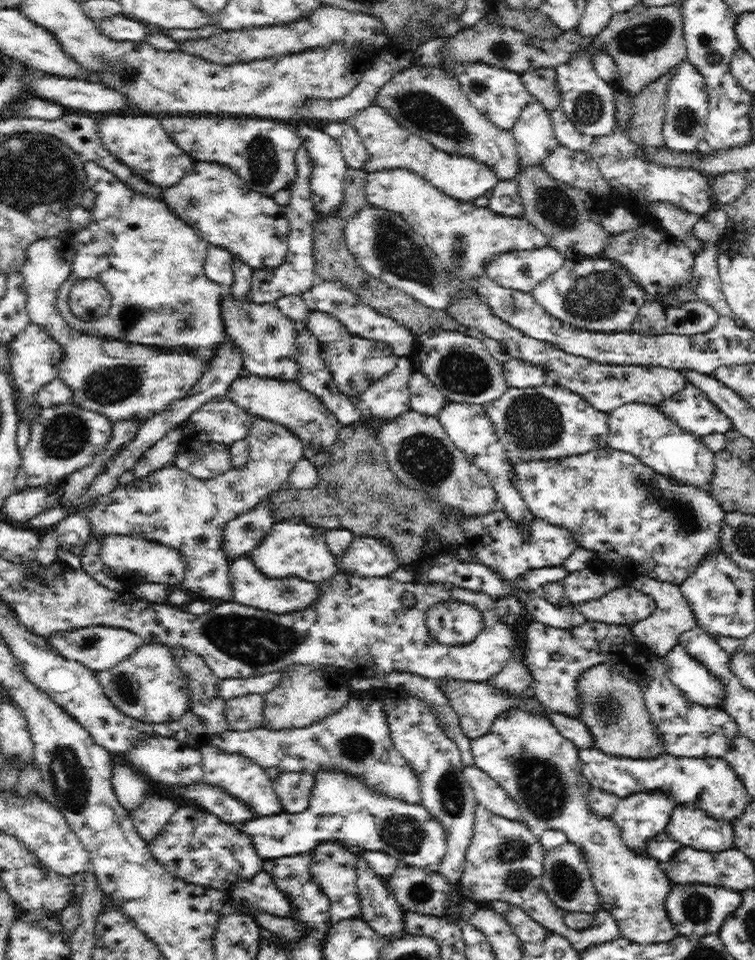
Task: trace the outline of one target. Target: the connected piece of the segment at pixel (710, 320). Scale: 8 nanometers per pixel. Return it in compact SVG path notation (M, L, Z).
M695 299L679 307L665 309L665 325L670 334L703 335L711 331L718 320L717 308Z

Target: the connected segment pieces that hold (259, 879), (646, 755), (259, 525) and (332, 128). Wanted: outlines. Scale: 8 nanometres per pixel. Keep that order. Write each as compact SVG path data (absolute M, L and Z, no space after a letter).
M261 871L250 881L239 881L231 885L228 892L234 903L240 906L255 906L261 912L291 920L293 905L272 881L271 875Z
M596 665L586 670L584 674L579 676L578 680L579 692L582 692L582 715L578 715L584 724L587 725L593 738L595 738L594 746L607 753L608 756L624 756L636 759L654 759L667 752L664 750L664 743L660 740L660 734L656 730L656 725L645 705L644 692L642 686L633 682L632 679L620 675L620 670L616 667L608 665Z
M266 502L259 503L249 512L227 522L222 531L223 549L231 559L248 555L258 548L275 522L273 512Z
M347 121L326 124L323 128L340 145L348 167L361 170L365 168L368 153L357 130Z

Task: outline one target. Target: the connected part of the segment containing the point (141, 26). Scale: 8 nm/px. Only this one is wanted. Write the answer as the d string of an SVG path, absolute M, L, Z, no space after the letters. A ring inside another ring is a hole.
M121 14L112 16L112 18L103 18L102 21L97 22L97 26L104 36L117 41L134 40L144 42L150 32L156 30L145 23L131 20L131 18L124 17Z

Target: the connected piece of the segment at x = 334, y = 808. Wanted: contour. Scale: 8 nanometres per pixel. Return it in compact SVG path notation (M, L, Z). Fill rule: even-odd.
M318 771L315 776L314 790L311 792L309 807L296 814L280 813L261 816L239 825L240 831L250 836L253 848L262 860L283 859L284 856L296 856L311 852L323 841L338 841L351 849L359 848L382 852L397 859L408 867L420 867L426 872L439 872L440 864L447 852L444 827L441 822L432 818L427 808L421 804L410 804L404 800L393 799L378 791L372 791L362 779L352 778L344 771Z

